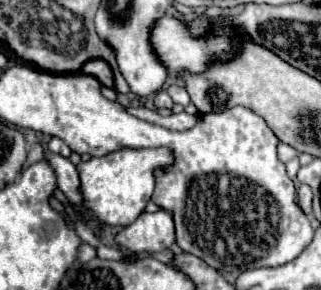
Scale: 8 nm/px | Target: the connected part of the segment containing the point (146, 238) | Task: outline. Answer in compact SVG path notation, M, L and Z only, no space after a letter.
M157 210L153 214L143 212L133 224L129 224L127 228L123 228L117 234L117 242L121 246L125 246L131 252L147 252L147 254L155 254L155 252L163 252L167 248L171 248L175 244L175 228L173 228L173 216L167 210Z

